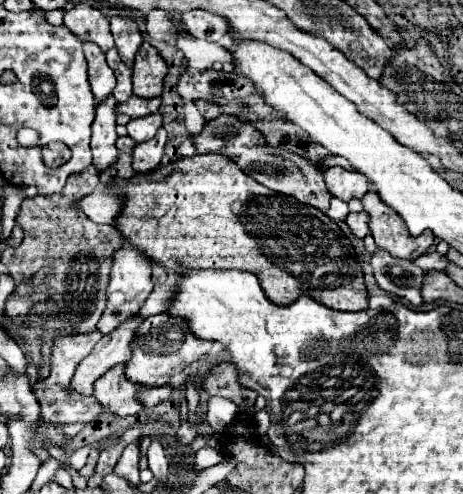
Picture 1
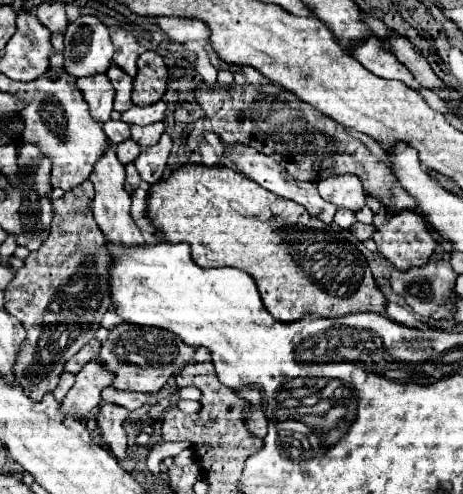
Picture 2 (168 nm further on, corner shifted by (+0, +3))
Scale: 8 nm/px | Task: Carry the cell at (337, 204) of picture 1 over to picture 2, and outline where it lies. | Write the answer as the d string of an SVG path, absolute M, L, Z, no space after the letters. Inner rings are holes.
M339 209L335 213L335 219L333 219L333 229L351 229L351 225L357 223L357 217L353 211L347 211L347 209Z

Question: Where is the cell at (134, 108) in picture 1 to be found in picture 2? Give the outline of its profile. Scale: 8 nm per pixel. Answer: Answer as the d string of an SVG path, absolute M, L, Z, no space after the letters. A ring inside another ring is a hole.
M163 101L147 105L147 107L135 107L133 105L129 111L121 113L121 121L133 123L133 125L151 125L151 123L165 119L165 109L167 109L167 105Z

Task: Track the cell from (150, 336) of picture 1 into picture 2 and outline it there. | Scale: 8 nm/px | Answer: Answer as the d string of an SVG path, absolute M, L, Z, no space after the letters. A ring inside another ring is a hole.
M121 323L109 331L109 337L101 343L97 361L115 375L113 387L119 391L139 391L139 393L157 393L171 375L175 375L183 365L187 365L193 357L195 349L185 343L175 343L171 333L163 329L145 329L139 325ZM161 351L161 357L155 355ZM139 355L139 357L137 357ZM157 361L157 363L155 363Z

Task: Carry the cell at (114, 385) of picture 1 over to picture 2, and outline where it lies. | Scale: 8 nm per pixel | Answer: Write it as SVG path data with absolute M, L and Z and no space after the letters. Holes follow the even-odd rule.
M103 403L99 409L99 417L97 417L97 427L101 431L103 445L119 461L123 461L127 457L127 433L123 429L127 415L129 415L127 409Z

